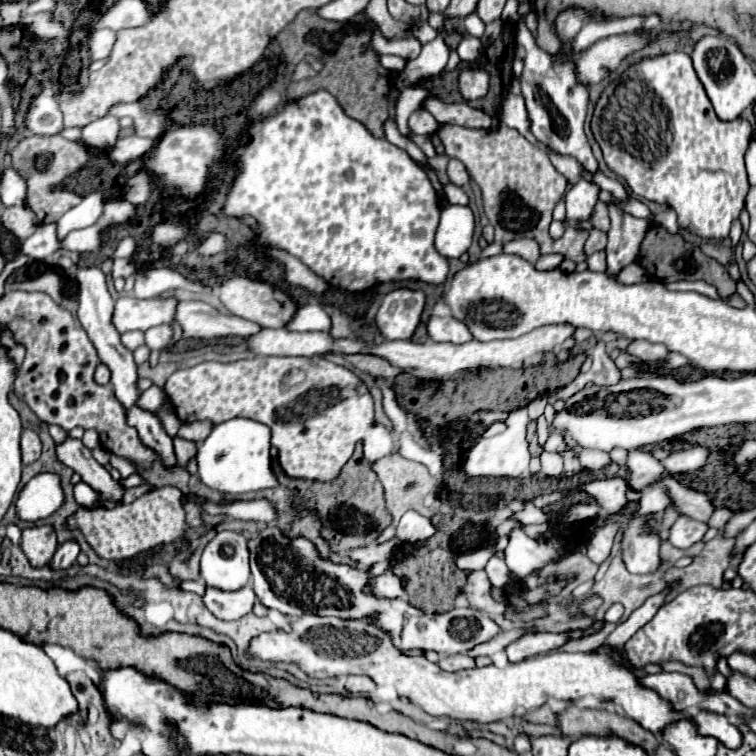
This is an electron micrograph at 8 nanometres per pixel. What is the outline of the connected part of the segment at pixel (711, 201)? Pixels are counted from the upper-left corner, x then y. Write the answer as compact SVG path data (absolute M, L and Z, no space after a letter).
M669 52L643 58L629 66L601 92L595 104L591 132L603 150L607 166L629 184L633 196L673 208L679 216L679 226L697 236L717 240L729 236L731 222L739 218L749 192L743 156L751 140L751 124L745 118L731 122L717 118L689 54Z

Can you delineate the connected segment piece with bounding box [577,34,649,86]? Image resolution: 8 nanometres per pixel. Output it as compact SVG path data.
M621 34L595 42L589 50L583 50L577 56L577 80L581 84L597 84L609 76L611 70L631 52L643 48L649 42L649 36Z

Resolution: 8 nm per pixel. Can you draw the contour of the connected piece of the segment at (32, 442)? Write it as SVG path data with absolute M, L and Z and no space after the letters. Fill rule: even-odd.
M23 430L21 456L23 456L23 464L31 464L41 456L41 440L39 440L35 430Z

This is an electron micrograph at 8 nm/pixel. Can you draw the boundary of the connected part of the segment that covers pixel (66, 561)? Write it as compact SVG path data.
M67 540L65 544L61 544L53 556L53 568L57 570L63 570L63 568L69 568L71 564L75 564L75 558L77 554L81 552L77 540Z

